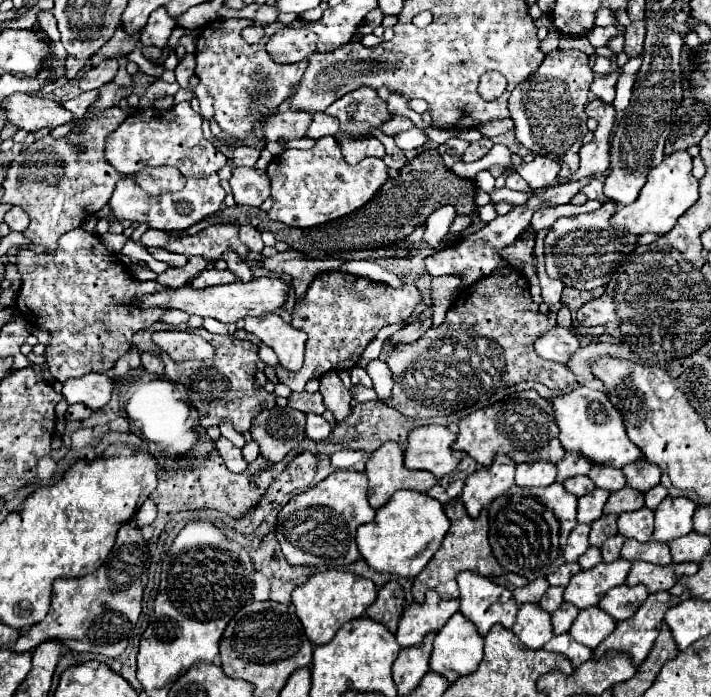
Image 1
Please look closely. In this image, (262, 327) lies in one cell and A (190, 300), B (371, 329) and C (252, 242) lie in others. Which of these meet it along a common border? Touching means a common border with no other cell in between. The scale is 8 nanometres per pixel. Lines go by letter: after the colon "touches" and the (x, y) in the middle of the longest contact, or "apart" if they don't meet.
A: touches (260, 315)
B: touches (304, 346)
C: apart

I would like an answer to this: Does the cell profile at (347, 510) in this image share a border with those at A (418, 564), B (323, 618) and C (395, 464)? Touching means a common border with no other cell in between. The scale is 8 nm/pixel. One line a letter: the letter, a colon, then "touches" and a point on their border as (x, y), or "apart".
A: touches (356, 530)
B: touches (334, 568)
C: touches (367, 491)

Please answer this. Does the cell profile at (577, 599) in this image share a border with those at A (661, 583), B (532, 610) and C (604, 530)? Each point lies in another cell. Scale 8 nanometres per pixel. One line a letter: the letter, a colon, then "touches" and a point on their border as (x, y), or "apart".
A: touches (628, 573)
B: apart
C: apart

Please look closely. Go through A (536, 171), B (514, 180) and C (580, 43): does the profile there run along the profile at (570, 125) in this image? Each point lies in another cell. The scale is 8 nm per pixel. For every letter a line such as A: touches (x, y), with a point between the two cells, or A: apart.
A: touches (555, 160)
B: apart
C: touches (578, 50)

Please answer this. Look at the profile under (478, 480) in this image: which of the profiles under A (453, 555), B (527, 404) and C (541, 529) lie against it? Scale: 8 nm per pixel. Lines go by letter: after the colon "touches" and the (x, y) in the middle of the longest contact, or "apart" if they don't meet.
A: touches (467, 511)
B: touches (502, 457)
C: touches (500, 495)

